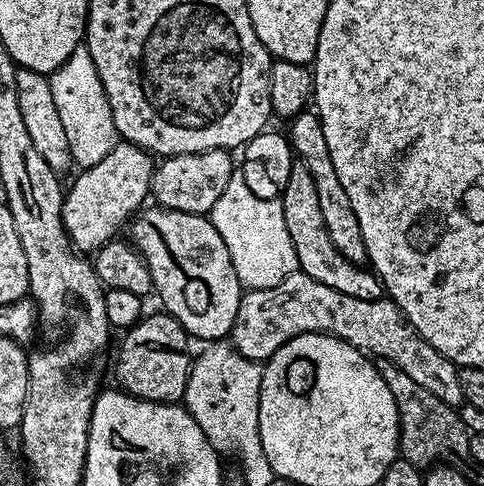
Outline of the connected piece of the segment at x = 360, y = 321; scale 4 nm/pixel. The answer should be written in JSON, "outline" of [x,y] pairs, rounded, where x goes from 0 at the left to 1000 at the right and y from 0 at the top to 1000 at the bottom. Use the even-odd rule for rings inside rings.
{"outline":[[[620,556],[589,570],[589,578],[568,591],[512,597],[496,613],[473,704],[510,739],[548,743],[572,726],[589,702],[630,685],[692,689],[760,733],[812,743],[820,759],[845,767],[870,800],[886,800],[886,809],[919,825],[919,833],[946,840],[959,827],[948,755],[934,739],[903,726],[886,702],[862,687],[818,623],[798,611],[746,619],[746,611],[721,611],[721,603],[696,603],[696,595],[680,595],[680,586],[647,578],[647,570]]]}

